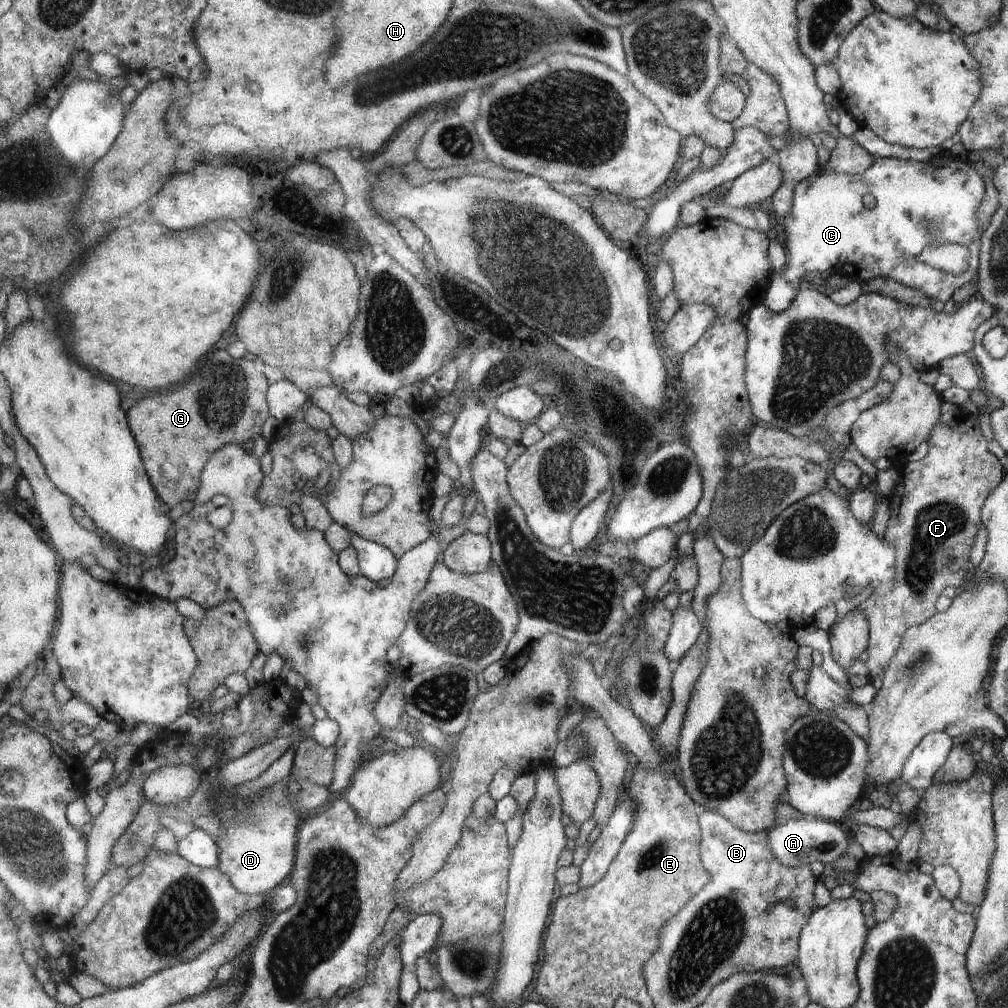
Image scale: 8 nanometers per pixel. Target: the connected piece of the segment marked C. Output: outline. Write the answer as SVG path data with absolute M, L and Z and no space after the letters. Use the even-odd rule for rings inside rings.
M942 154L930 158L926 162L873 157L871 166L855 175L835 171L815 172L795 185L793 196L791 196L791 210L785 218L781 218L781 220L775 218L773 222L769 222L767 214L760 211L759 208L752 209L748 206L729 208L709 195L701 198L699 202L707 219L731 220L743 228L759 230L765 234L773 232L778 224L781 226L783 234L780 237L785 242L786 264L778 275L770 277L761 303L771 312L783 312L783 310L787 310L787 306L791 304L791 300L799 290L799 278L805 272L843 275L851 281L861 283L879 276L887 280L894 280L907 288L913 288L933 302L939 301L945 304L955 290L967 282L974 283L975 281L979 236L982 233L977 230L975 212L983 200L983 195L983 180L975 169L967 164L967 160ZM865 194L875 198L875 206L871 210L865 209L861 203ZM942 244L958 244L967 250L969 258L965 272L961 272L959 276L953 276L953 274L941 272L941 270L920 262L919 256L926 246Z

